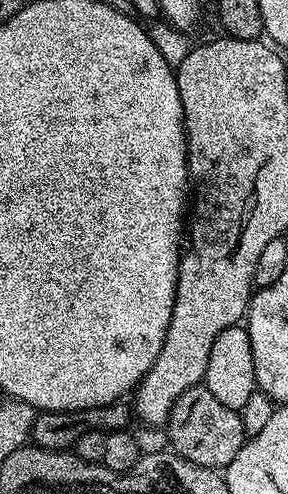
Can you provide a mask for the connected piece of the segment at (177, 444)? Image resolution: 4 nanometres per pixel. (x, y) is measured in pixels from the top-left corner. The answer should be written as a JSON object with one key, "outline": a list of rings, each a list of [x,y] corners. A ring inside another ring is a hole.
{"outline":[[[204,382],[184,390],[184,394],[176,398],[170,417],[166,419],[164,431],[169,447],[177,456],[182,456],[201,468],[215,470],[225,470],[232,458],[236,458],[240,446],[248,439],[241,411],[220,406],[220,401]]]}

